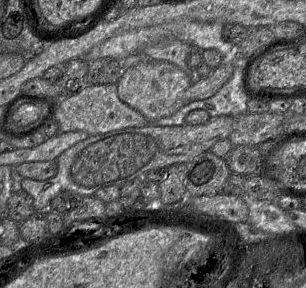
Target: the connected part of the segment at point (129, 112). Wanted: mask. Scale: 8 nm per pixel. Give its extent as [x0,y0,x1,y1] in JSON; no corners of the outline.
[54,83,149,135]

